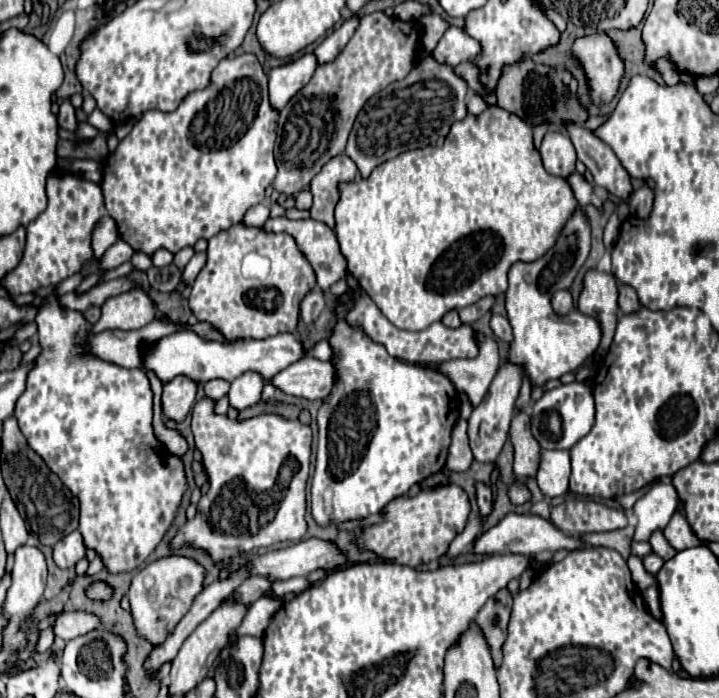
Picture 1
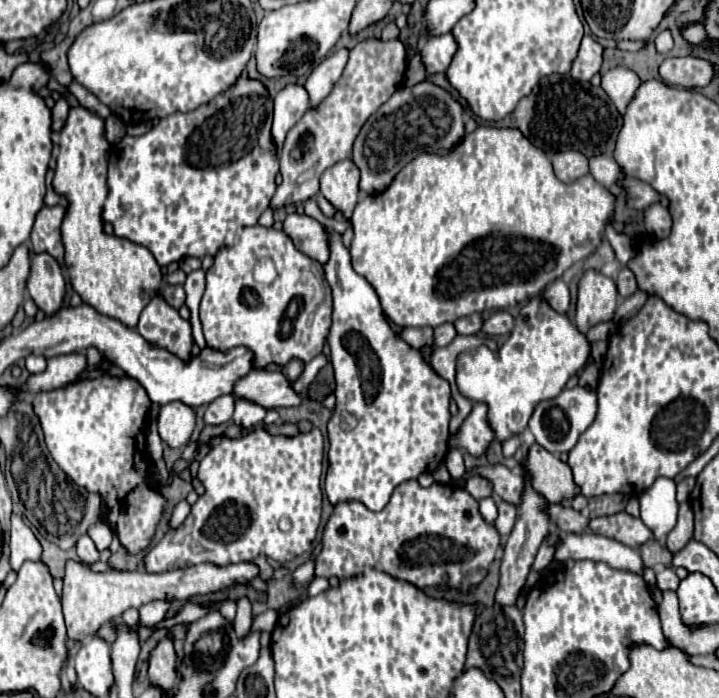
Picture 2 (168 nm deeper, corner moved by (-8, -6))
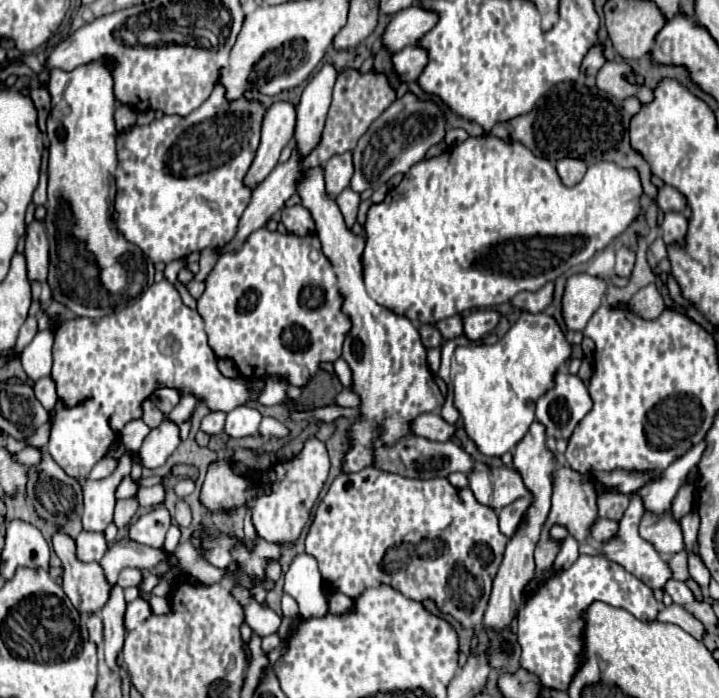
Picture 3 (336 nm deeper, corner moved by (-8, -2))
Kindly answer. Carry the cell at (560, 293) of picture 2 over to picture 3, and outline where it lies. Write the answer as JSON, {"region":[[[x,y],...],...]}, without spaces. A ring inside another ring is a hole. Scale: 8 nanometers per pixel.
{"region":[[[548,282],[544,288],[540,288],[538,292],[520,292],[512,298],[512,304],[520,310],[528,310],[528,312],[542,312],[552,304],[554,298],[554,284]]]}

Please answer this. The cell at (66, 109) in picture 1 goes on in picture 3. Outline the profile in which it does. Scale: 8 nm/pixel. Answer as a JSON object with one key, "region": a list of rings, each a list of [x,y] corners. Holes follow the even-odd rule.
{"region":[[[32,84],[32,92],[30,98],[34,100],[34,106],[38,108],[38,122],[40,128],[46,132],[46,118],[50,116],[50,94],[46,88],[38,88]]]}

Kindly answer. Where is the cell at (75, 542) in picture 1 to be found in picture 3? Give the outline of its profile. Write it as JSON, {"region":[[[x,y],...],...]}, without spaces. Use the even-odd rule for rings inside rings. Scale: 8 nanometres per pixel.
{"region":[[[80,532],[76,538],[76,554],[82,562],[98,562],[102,560],[102,554],[106,554],[108,546],[104,540],[104,534],[96,532]]]}

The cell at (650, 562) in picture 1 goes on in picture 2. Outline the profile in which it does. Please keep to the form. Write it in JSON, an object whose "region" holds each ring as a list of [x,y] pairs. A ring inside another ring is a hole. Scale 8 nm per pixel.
{"region":[[[672,568],[670,570],[658,570],[658,574],[656,574],[656,586],[660,590],[676,590],[678,582],[680,582],[680,578],[676,576],[676,572]]]}

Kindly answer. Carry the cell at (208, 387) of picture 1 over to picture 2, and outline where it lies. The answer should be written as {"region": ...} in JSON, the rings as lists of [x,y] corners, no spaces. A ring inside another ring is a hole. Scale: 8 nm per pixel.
{"region":[[[230,394],[216,398],[212,404],[208,404],[206,414],[204,414],[204,424],[210,426],[218,426],[218,424],[226,424],[230,422],[234,412],[234,398],[230,398]]]}

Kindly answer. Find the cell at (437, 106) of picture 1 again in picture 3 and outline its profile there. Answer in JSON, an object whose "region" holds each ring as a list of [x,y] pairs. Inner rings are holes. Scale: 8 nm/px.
{"region":[[[412,92],[396,98],[362,134],[354,150],[354,176],[350,188],[364,192],[366,188],[380,188],[394,174],[404,174],[416,162],[420,162],[428,148],[442,142],[446,136],[446,116],[434,100],[420,100]]]}

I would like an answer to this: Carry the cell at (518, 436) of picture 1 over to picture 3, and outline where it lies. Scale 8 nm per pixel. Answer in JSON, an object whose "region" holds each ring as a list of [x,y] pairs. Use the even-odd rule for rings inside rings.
{"region":[[[560,466],[554,472],[554,492],[552,510],[548,522],[562,524],[568,530],[576,530],[576,540],[588,536],[590,524],[598,518],[594,486],[582,478],[570,466]]]}

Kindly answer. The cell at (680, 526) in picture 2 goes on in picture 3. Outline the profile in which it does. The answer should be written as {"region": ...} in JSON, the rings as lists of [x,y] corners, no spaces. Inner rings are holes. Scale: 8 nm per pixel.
{"region":[[[684,484],[678,490],[674,504],[672,504],[672,518],[676,522],[682,520],[682,514],[688,514],[695,507],[695,491],[695,486],[692,486],[692,484]]]}

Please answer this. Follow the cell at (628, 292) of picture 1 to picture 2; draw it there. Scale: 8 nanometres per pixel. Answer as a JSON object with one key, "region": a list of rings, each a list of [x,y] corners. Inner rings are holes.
{"region":[[[622,268],[622,270],[618,272],[616,286],[618,286],[620,296],[624,296],[624,298],[632,296],[632,294],[638,290],[638,284],[636,284],[636,278],[634,278],[634,272],[632,272],[630,268]]]}

